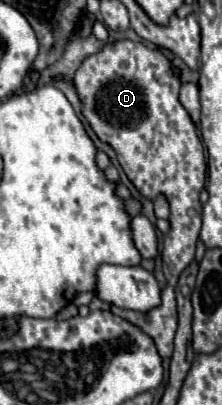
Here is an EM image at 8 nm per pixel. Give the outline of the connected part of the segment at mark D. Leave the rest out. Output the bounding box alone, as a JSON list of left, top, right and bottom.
[74,39,206,359]

